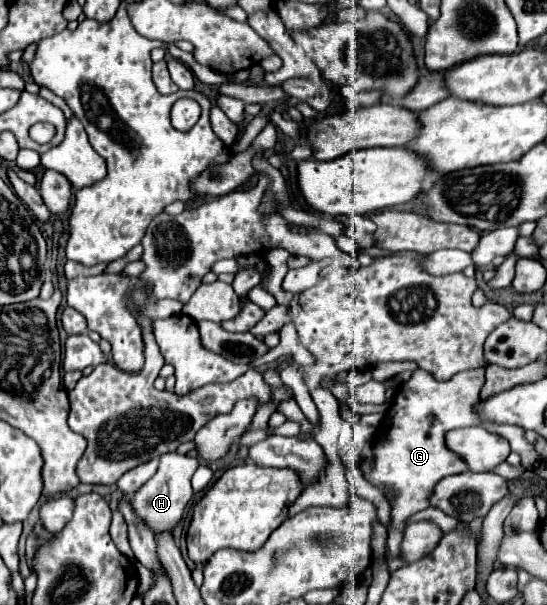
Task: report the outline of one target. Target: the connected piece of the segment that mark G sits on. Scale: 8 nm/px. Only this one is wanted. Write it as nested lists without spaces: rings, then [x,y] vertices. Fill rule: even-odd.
[[[476,368],[476,370],[466,370],[466,372],[458,372],[456,376],[452,376],[446,382],[436,380],[430,372],[424,370],[416,370],[412,374],[412,378],[408,382],[404,382],[402,386],[396,388],[394,400],[386,412],[386,418],[382,420],[380,428],[374,434],[372,440],[372,472],[364,474],[364,478],[384,490],[388,488],[392,492],[392,500],[390,500],[390,524],[388,524],[388,554],[392,558],[398,556],[400,550],[400,542],[402,542],[402,532],[406,528],[406,522],[412,514],[428,508],[428,498],[432,494],[432,488],[438,480],[442,480],[444,476],[450,474],[460,474],[466,470],[466,464],[462,462],[462,458],[454,456],[446,446],[444,446],[444,434],[448,430],[454,428],[464,428],[464,426],[476,426],[480,424],[478,414],[474,414],[474,404],[480,400],[480,388],[484,386],[484,368]]]

